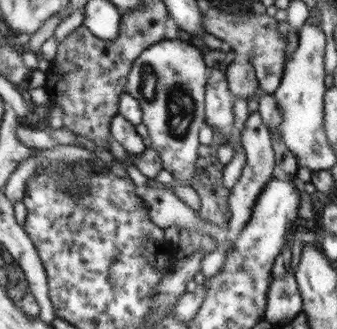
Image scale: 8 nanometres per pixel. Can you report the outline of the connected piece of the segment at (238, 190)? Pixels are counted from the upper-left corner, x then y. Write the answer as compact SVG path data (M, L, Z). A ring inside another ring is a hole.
M258 111L249 114L245 129L241 131L241 144L243 144L245 152L246 165L243 167L239 180L232 186L232 193L228 200L232 214L227 222L226 229L228 230L228 237L233 241L240 235L241 230L247 226L257 197L273 177L272 172L273 168L275 168L275 154L272 148L270 132L268 127L263 124L261 114Z

